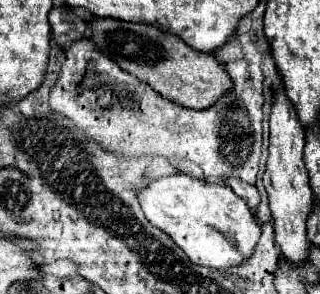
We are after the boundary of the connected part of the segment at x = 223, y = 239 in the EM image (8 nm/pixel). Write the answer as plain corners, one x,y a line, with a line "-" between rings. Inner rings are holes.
171,174
147,184
147,188
139,190
139,202
147,220
169,234
189,260
199,266
217,270
239,266
251,258
261,236
255,214
229,186
209,184
187,174

